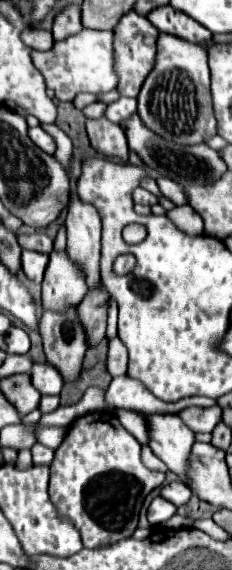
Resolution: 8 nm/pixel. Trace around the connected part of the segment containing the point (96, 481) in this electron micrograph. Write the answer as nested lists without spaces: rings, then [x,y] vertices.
[[[93,412],[74,420],[62,444],[56,448],[54,460],[50,464],[50,500],[56,510],[72,520],[72,524],[80,530],[82,542],[86,548],[110,546],[122,538],[130,538],[138,526],[138,514],[144,498],[158,486],[164,484],[164,472],[148,470],[142,464],[142,446],[140,442],[118,422],[115,415],[106,412]]]

